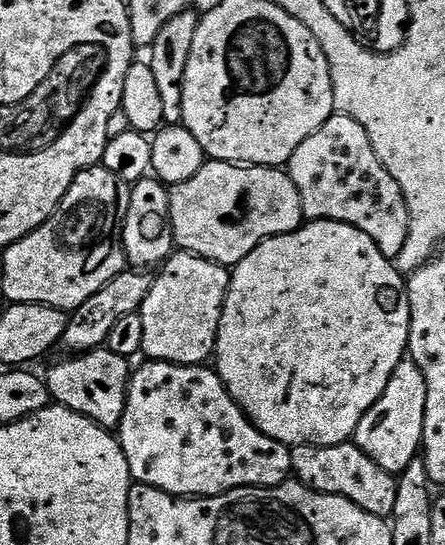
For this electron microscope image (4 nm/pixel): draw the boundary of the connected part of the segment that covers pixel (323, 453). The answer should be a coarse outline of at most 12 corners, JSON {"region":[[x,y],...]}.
{"region":[[353,441],[296,446],[293,477],[389,519],[398,478]]}

